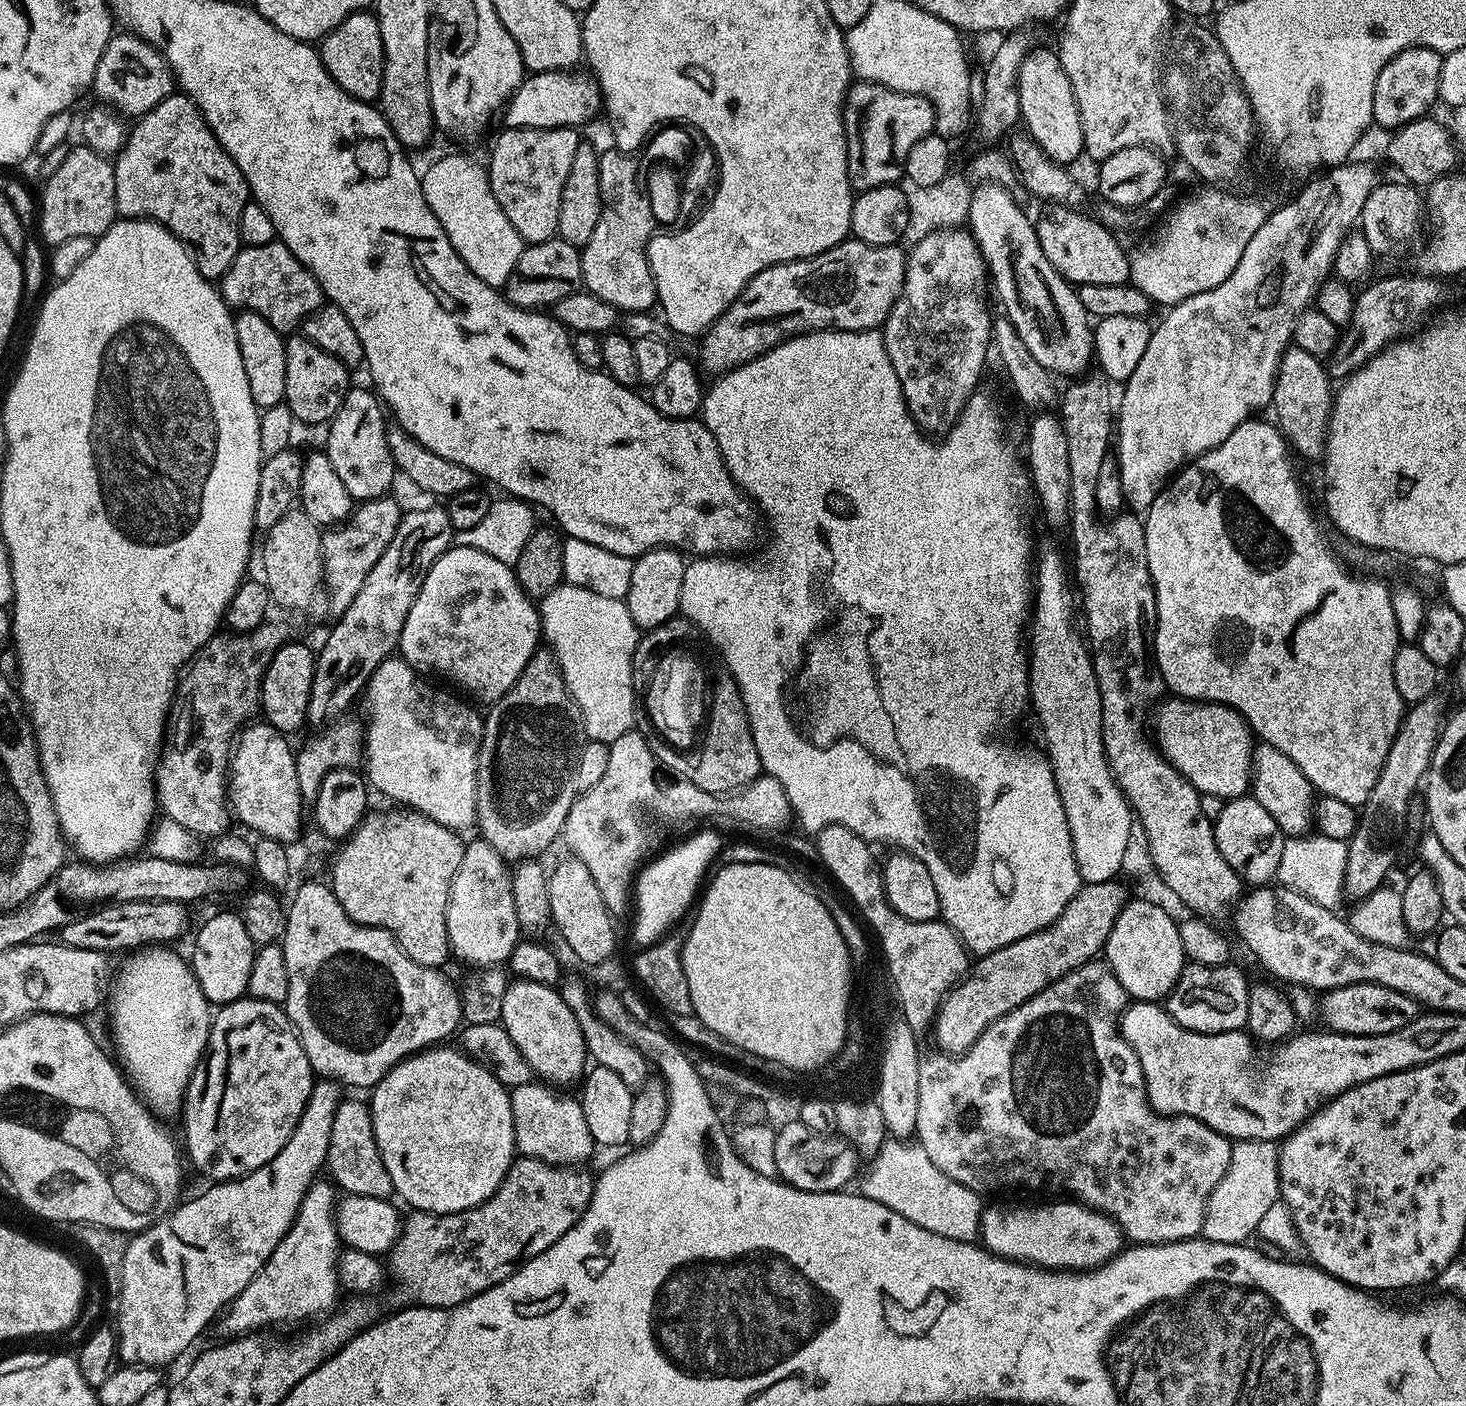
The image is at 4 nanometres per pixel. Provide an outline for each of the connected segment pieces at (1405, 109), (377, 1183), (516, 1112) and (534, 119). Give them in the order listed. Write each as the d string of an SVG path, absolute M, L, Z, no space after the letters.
M1423 46L1407 48L1399 52L1378 74L1378 82L1372 95L1372 119L1377 125L1395 130L1412 120L1429 115L1428 107L1438 100L1438 78L1442 74L1441 53Z
M341 1099L334 1114L334 1126L330 1130L327 1171L332 1171L331 1179L337 1189L353 1196L373 1196L389 1199L393 1195L392 1179L380 1157L378 1142L372 1125L372 1114L367 1103L360 1100Z
M533 1082L523 1084L511 1089L510 1106L514 1118L514 1138L516 1151L520 1156L534 1156L537 1158L560 1158L556 1156L588 1156L592 1151L597 1151L598 1145L586 1126L586 1114L582 1114L582 1106L575 1095L563 1096L544 1084Z
M569 70L567 72L534 72L525 75L524 81L518 90L508 99L502 109L502 122L504 128L576 128L587 120L592 120L602 112L602 97L600 84L595 75L587 71Z

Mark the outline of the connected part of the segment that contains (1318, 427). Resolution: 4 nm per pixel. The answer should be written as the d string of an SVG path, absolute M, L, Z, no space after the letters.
M1289 346L1282 354L1276 371L1270 408L1271 411L1276 411L1275 423L1295 455L1297 452L1308 460L1316 461L1323 457L1324 441L1328 439L1328 416L1332 412L1333 399L1334 384L1321 357Z

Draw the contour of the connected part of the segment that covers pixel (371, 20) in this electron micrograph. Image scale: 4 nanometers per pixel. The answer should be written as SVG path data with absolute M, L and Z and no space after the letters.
M371 11L350 14L335 30L319 41L318 51L330 78L346 90L355 100L375 101L380 95L382 74L384 73L384 51L382 34L378 22Z

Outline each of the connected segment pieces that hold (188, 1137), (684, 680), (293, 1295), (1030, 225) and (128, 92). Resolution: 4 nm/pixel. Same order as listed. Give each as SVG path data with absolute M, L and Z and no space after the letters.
M241 998L223 1005L215 1013L212 1029L208 1035L207 1049L200 1061L200 1065L196 1067L195 1074L192 1075L192 1081L188 1084L188 1090L182 1105L185 1144L183 1144L183 1147L186 1149L187 1159L189 1156L192 1159L193 1166L202 1175L209 1176L209 1181L212 1182L237 1180L239 1176L245 1176L262 1166L266 1166L266 1162L270 1162L270 1158L277 1156L282 1150L282 1146L286 1146L290 1134L294 1134L294 1130L298 1126L298 1118L302 1118L302 1112L306 1110L306 1102L312 1093L313 1083L314 1073L306 1056L306 1050L297 1036L296 1029L293 1028L293 1024L288 1019L285 1009L281 1005L255 998Z
M667 651L657 664L646 689L646 710L655 728L676 748L690 747L697 741L706 716L706 676L699 662L682 653Z
M320 1178L313 1182L304 1201L300 1203L296 1221L292 1223L282 1242L278 1242L264 1269L223 1313L222 1321L224 1320L224 1328L229 1332L229 1337L239 1338L261 1330L272 1330L268 1328L275 1324L300 1324L315 1316L324 1318L337 1307L341 1299L340 1292L342 1293L338 1267L342 1241L340 1231L336 1228L338 1192L325 1180Z
M987 182L981 183L979 187L973 191L966 224L980 247L980 253L984 255L991 283L996 283L996 296L1004 307L1003 315L1018 330L1018 338L1022 338L1026 350L1030 350L1035 360L1047 372L1052 373L1053 377L1076 378L1087 373L1084 371L1087 370L1088 363L1091 365L1094 360L1094 328L1090 323L1090 315L1077 296L1077 289L1058 275L1054 266L1050 266L1046 254L1042 254L1033 217L1028 217L1016 205L1015 198L1008 193L1011 191L1005 185Z
M127 30L113 35L98 62L98 70L92 79L91 91L101 105L107 106L125 117L145 116L158 102L173 95L174 77L166 58L150 42Z

